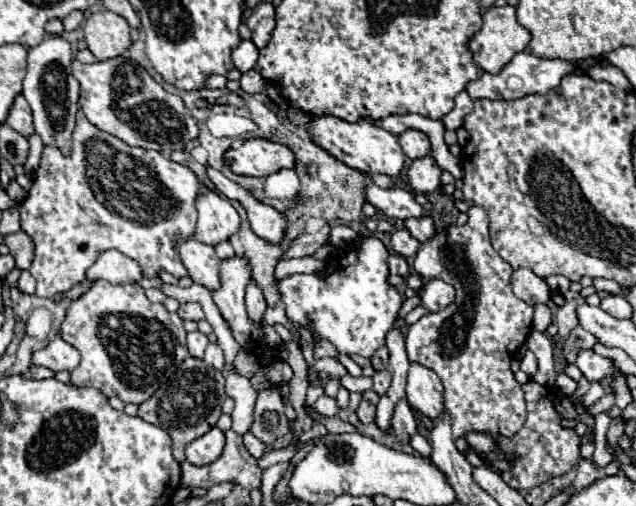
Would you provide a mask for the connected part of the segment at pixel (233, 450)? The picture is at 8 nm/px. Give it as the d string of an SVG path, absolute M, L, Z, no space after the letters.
M233 430L225 432L227 444L223 454L207 464L207 466L193 466L189 462L181 464L181 482L187 486L197 486L209 490L221 482L235 482L251 488L261 488L261 474L263 470L257 466L257 460L247 452L243 438Z

